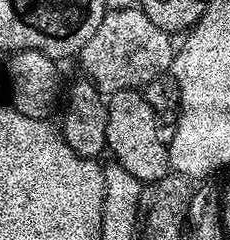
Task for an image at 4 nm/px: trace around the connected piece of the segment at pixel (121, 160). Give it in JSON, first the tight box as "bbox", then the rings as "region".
{"bbox":[105,90,171,185],"region":[[[142,90],[116,91],[106,100],[106,104],[107,124],[105,125],[105,137],[107,138],[106,150],[109,155],[111,151],[110,158],[125,169],[129,169],[129,173],[133,173],[133,177],[137,177],[140,183],[144,185],[157,181],[169,174],[171,162],[167,156],[167,143],[164,140],[159,140],[159,134],[161,134],[159,122],[157,117],[153,117],[153,109],[149,109],[149,101],[145,101]]]}

